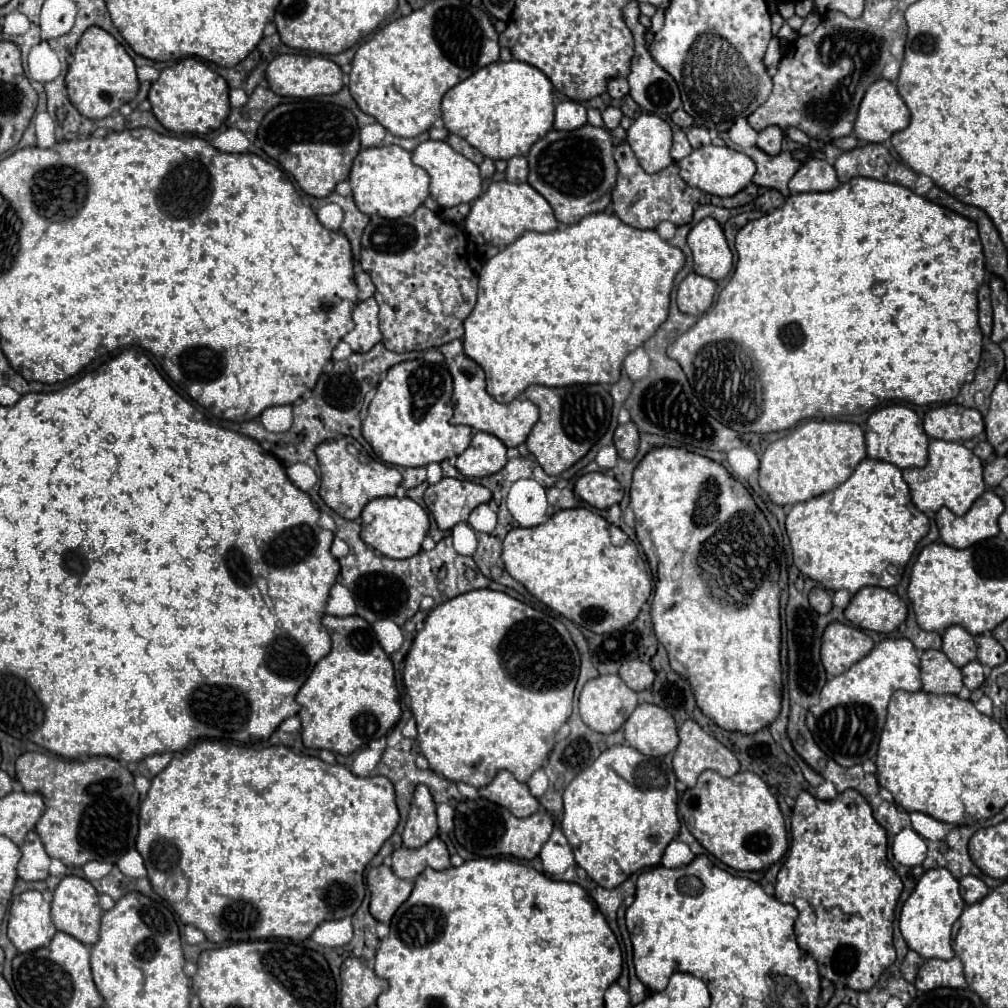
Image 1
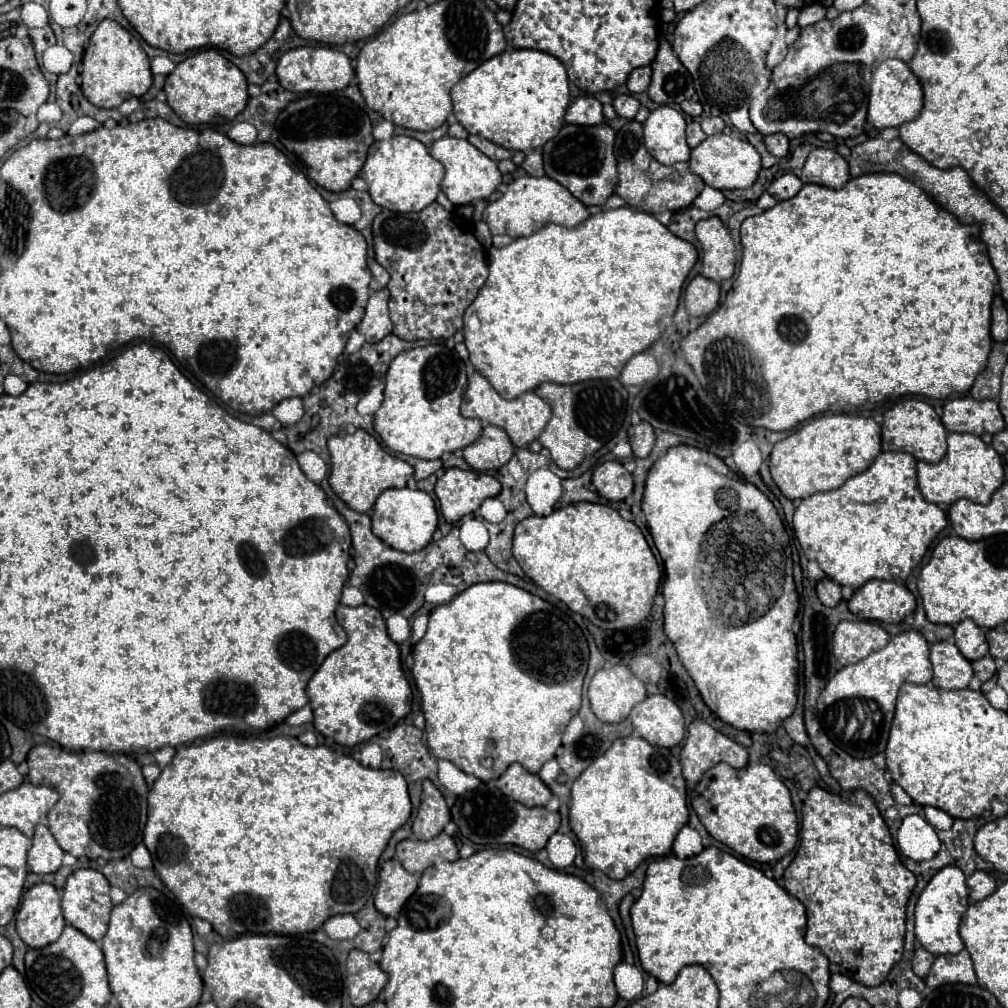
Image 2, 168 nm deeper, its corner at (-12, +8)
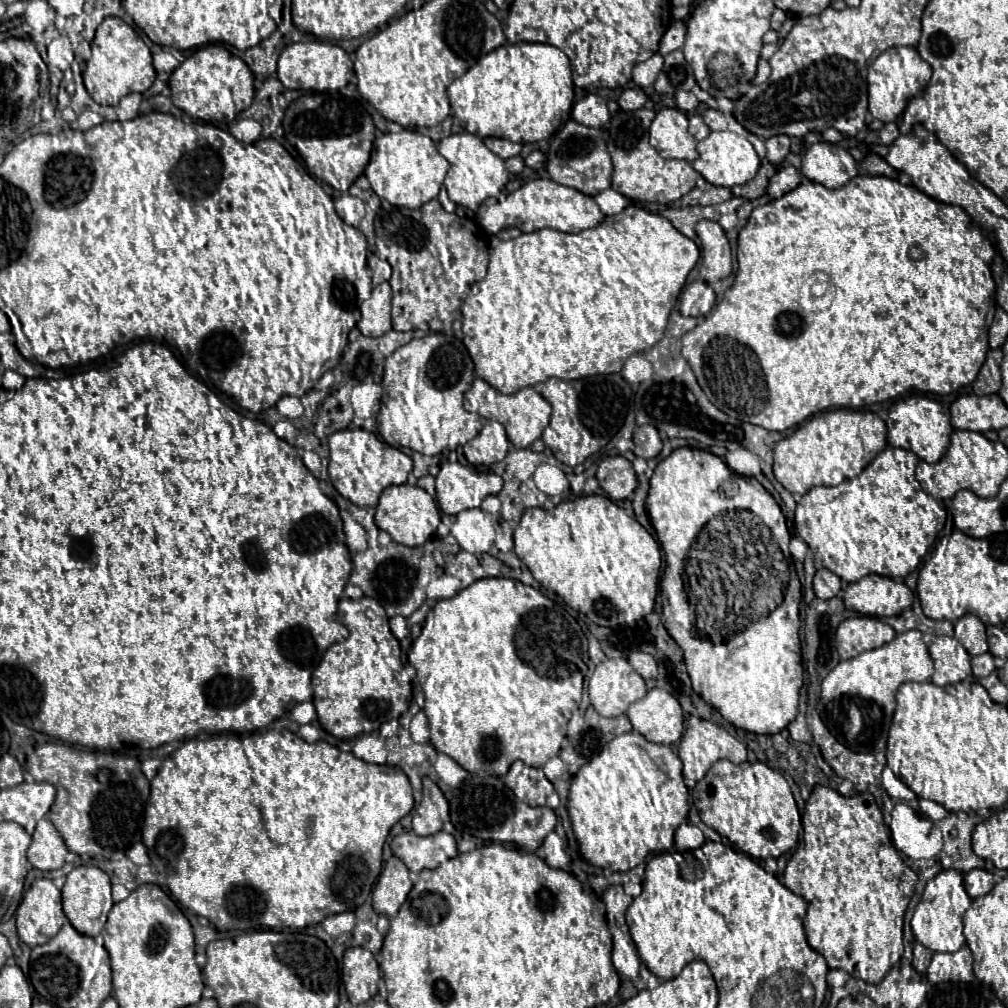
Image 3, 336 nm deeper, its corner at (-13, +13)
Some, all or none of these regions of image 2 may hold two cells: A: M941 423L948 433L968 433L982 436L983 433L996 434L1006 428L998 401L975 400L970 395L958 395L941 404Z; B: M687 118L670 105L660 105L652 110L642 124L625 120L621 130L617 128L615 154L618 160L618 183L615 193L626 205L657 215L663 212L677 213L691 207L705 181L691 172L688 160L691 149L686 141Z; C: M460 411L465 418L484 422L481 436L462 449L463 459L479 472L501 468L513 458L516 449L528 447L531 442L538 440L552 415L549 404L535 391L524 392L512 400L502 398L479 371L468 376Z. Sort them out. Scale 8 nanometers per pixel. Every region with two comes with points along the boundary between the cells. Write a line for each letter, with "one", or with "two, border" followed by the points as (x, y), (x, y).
A: one
B: two, border (642, 124), (641, 135), (643, 145), (660, 163), (671, 164), (681, 160), (687, 161)
C: two, border (484, 423), (498, 425), (516, 448)

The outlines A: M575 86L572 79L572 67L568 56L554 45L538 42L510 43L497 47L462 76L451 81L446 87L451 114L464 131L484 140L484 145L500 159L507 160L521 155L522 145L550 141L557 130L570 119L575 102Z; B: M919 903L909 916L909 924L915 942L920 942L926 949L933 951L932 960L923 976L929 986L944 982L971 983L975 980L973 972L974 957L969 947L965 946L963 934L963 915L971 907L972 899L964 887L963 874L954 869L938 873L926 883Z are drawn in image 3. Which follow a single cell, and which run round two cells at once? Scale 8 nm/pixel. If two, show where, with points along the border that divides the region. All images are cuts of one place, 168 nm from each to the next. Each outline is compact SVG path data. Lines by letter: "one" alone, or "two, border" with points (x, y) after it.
A: two, border (482, 139), (485, 137), (503, 137), (522, 144)
B: two, border (964, 946), (955, 951), (933, 952)

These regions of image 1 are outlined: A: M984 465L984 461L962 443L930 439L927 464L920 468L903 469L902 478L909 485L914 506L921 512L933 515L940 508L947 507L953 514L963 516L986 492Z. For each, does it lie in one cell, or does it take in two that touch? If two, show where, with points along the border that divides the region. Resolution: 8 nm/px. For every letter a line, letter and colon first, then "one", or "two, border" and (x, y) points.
A: one

